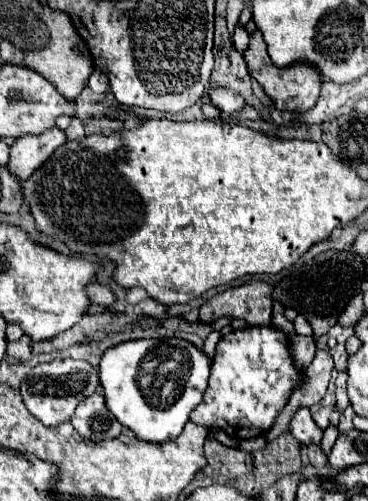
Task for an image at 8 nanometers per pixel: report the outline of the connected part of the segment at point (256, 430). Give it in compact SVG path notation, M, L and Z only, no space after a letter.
M270 325L230 331L218 341L204 401L192 411L190 421L208 429L222 429L240 441L262 437L302 379L302 373L292 365L288 337L282 331Z

